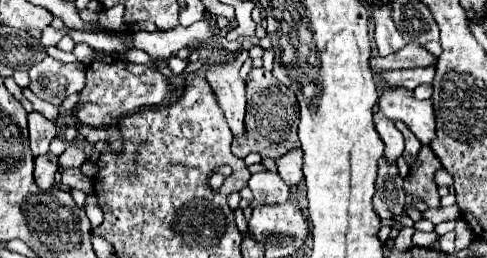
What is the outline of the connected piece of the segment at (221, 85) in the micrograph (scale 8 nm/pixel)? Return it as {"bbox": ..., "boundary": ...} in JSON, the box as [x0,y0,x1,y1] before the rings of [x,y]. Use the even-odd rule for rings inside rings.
{"bbox":[206,51,248,136],"boundary":[[[243,51],[234,62],[216,64],[206,72],[206,78],[218,98],[220,108],[224,110],[224,116],[234,136],[244,136],[245,133],[246,86],[239,71],[248,56],[248,51]]]}

